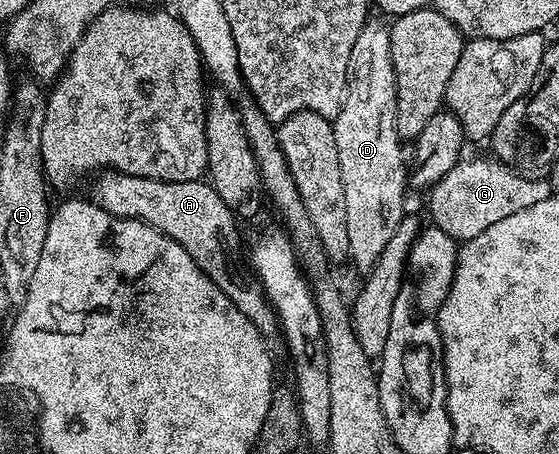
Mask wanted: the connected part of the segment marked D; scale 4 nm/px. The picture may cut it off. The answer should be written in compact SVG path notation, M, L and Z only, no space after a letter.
M371 19L360 30L360 38L352 45L352 58L348 62L348 74L346 75L346 96L342 99L340 114L333 117L334 137L336 138L336 154L340 154L340 178L344 178L344 202L346 203L346 217L348 218L348 246L350 247L349 263L355 264L362 274L369 273L374 263L380 258L384 246L388 246L388 238L396 234L396 226L400 226L404 215L404 194L408 190L408 156L402 153L404 141L396 130L396 70L392 66L392 42L390 41L390 29L384 23Z

